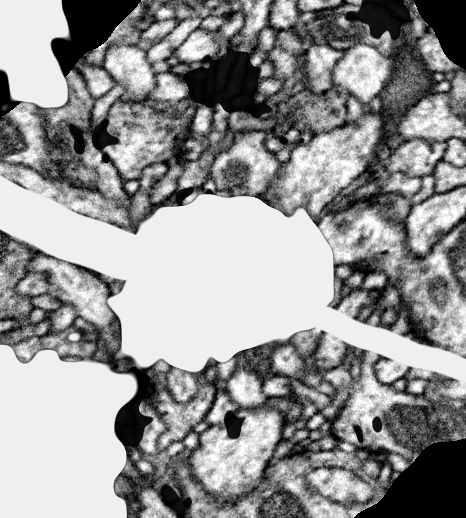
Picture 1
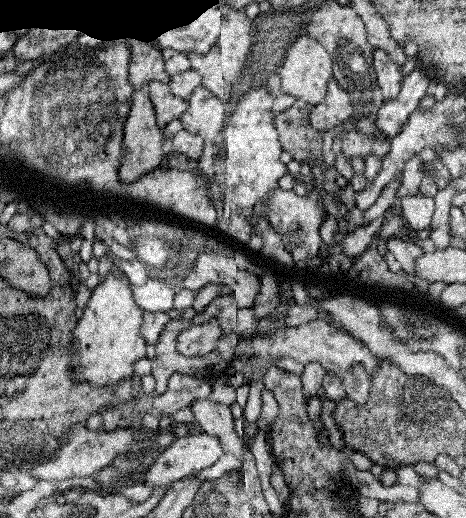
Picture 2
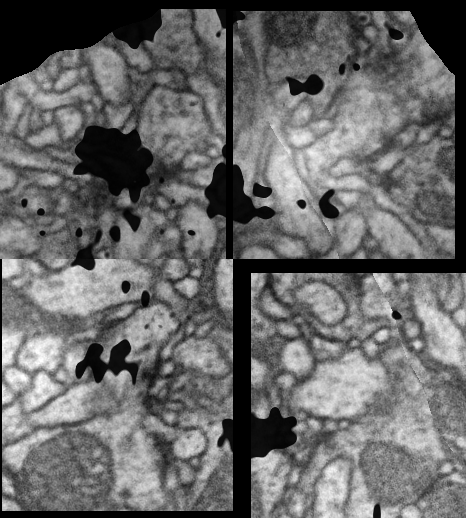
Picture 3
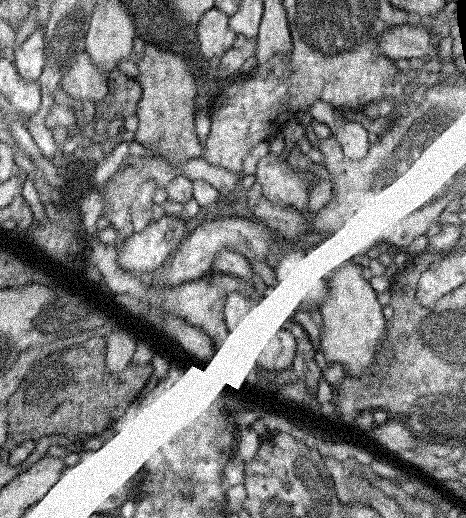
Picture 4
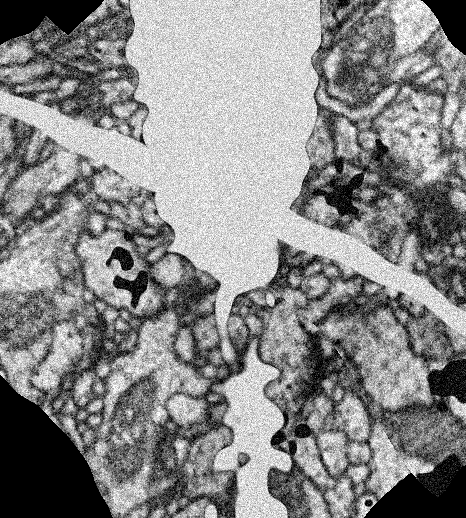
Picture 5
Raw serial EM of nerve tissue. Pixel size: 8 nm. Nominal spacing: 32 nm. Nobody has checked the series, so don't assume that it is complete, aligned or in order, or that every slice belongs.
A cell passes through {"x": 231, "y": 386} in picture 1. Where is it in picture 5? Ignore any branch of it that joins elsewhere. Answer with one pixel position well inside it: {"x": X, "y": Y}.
{"x": 167, "y": 271}

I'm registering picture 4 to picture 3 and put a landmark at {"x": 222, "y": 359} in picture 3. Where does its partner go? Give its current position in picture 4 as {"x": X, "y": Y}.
{"x": 292, "y": 207}

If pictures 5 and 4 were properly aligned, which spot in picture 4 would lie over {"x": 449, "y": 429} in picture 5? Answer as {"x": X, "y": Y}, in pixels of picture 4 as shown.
{"x": 143, "y": 11}

